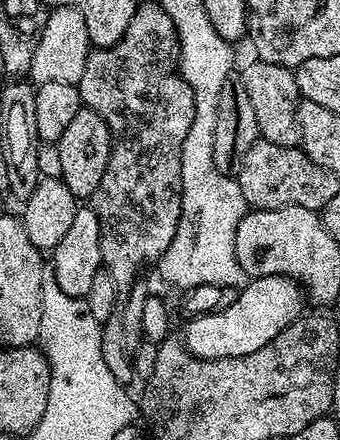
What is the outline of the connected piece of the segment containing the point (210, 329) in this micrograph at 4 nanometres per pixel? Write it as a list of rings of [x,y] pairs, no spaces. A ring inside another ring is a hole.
[[[262,274],[246,281],[245,285],[238,289],[237,299],[235,304],[231,304],[231,308],[223,308],[219,312],[211,312],[198,318],[189,318],[186,321],[183,341],[187,349],[200,358],[247,356],[247,352],[256,352],[258,348],[263,348],[263,344],[271,344],[271,340],[275,340],[275,336],[283,332],[283,328],[287,328],[295,319],[302,317],[306,309],[304,306],[307,306],[307,298],[300,282],[282,274]]]

